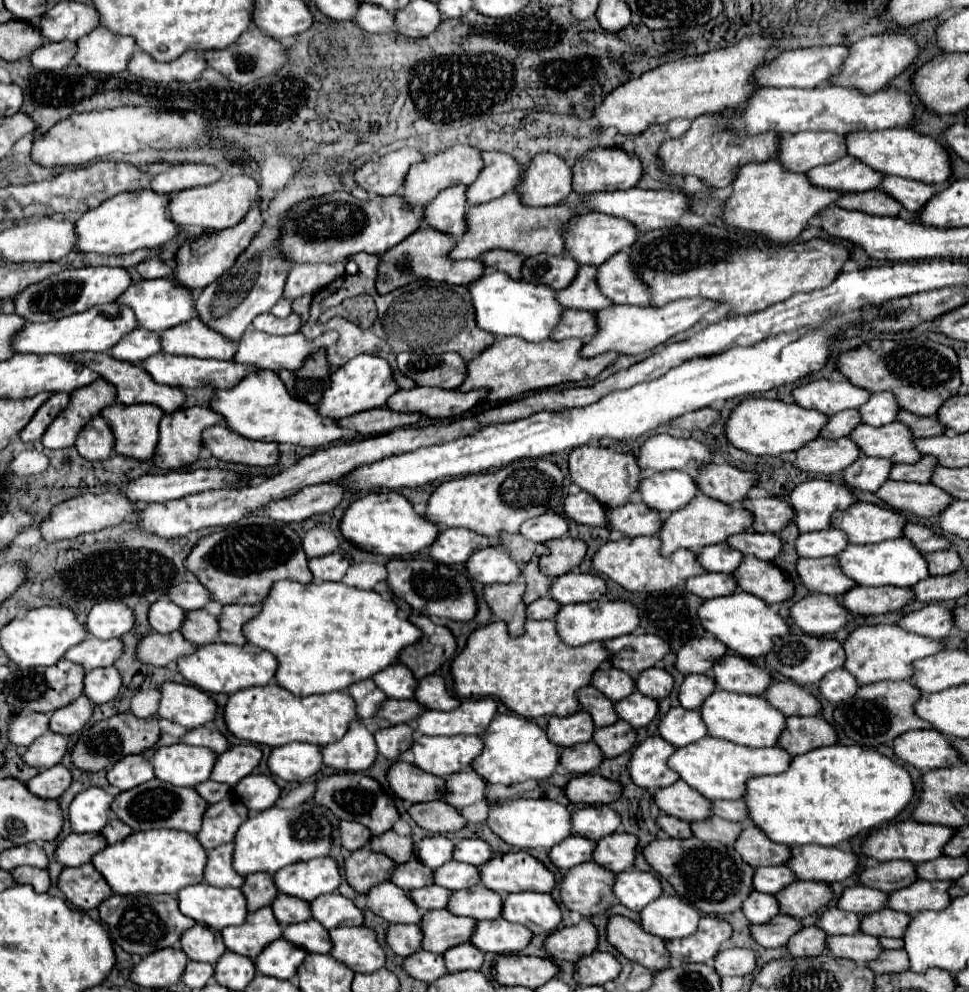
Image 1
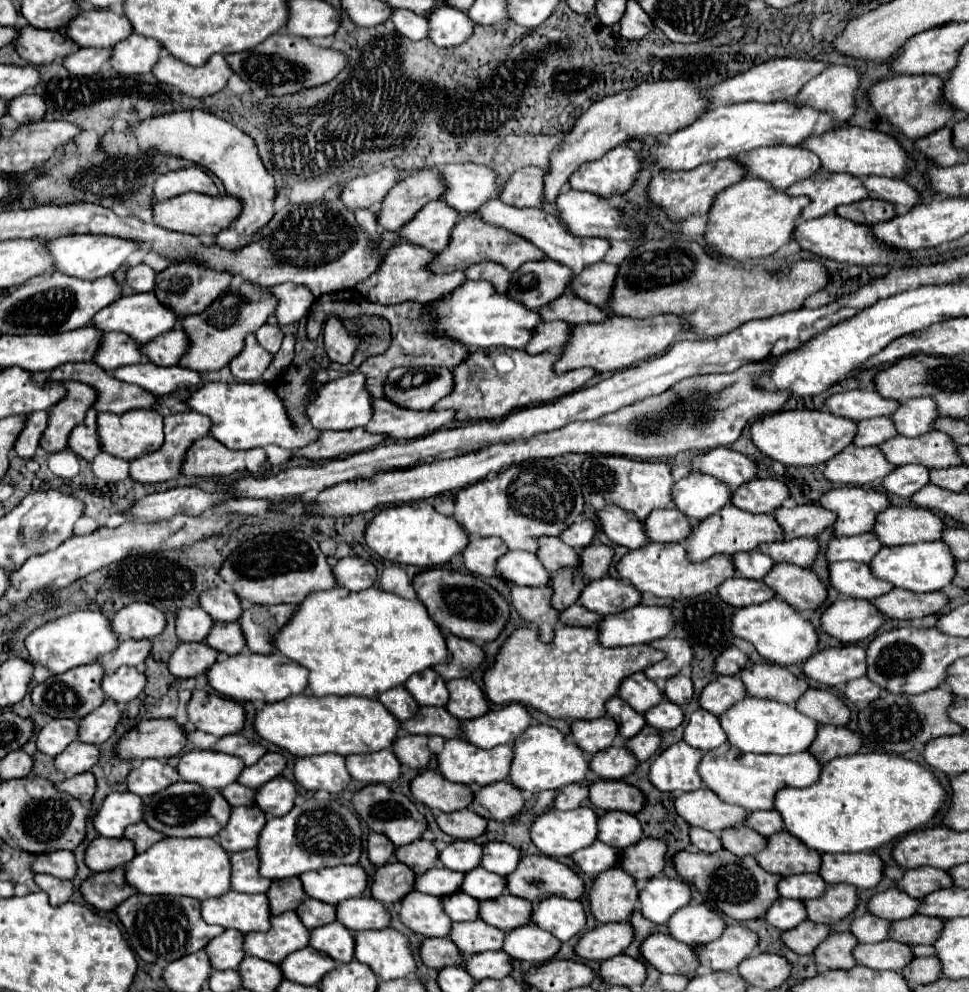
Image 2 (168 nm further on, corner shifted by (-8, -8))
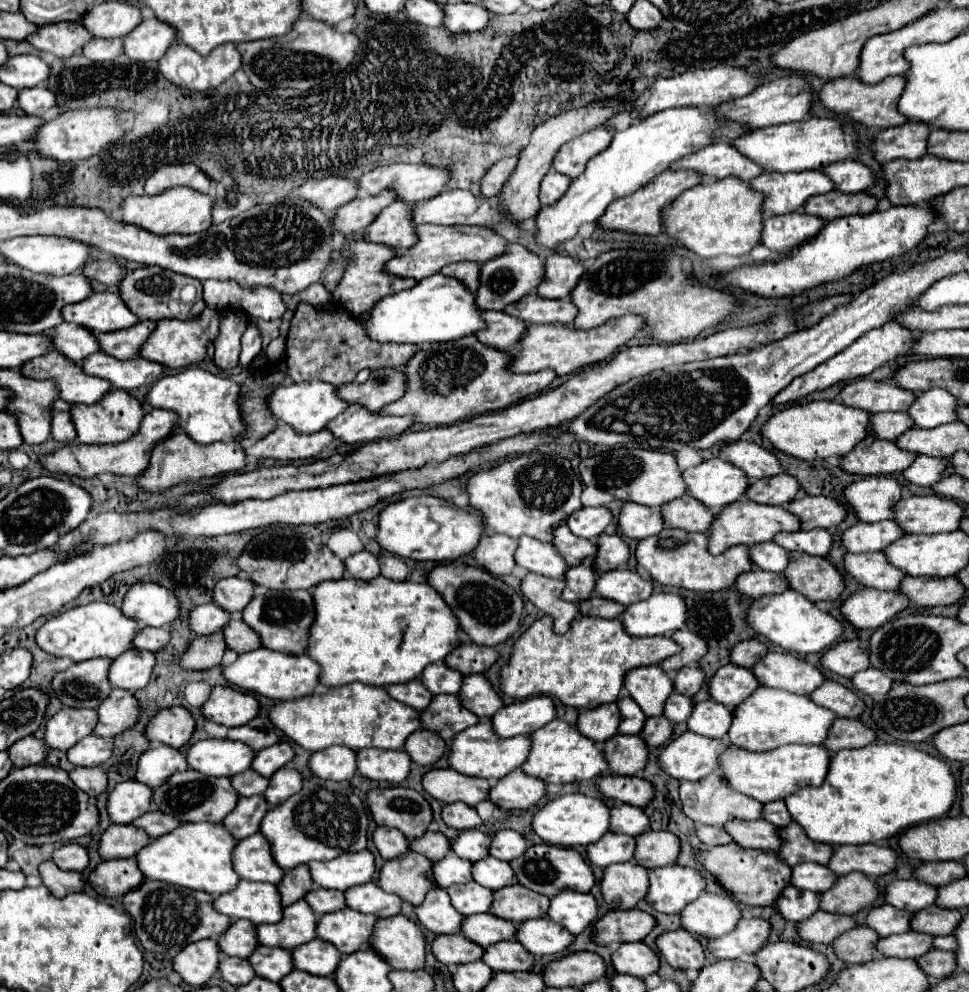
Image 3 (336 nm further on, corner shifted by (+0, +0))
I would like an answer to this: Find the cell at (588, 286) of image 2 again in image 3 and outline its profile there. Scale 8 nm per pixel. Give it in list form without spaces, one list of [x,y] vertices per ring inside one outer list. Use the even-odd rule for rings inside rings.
[[[554,253],[546,259],[546,277],[538,285],[536,293],[548,299],[568,299],[570,289],[578,285],[578,277],[582,277],[582,273],[586,273],[586,267],[580,259]]]

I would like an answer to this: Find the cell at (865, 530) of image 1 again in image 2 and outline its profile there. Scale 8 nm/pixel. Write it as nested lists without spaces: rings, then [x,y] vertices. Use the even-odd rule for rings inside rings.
[[[890,507],[876,517],[876,527],[874,527],[874,533],[882,537],[884,545],[938,541],[942,539],[942,531],[944,531],[942,519],[936,513],[932,513],[930,509],[922,509],[922,507]]]

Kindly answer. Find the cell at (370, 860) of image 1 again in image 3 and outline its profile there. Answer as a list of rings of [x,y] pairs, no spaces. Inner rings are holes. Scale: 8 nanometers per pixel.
[[[416,855],[416,865],[408,871],[400,865],[400,859],[390,859],[380,869],[378,883],[384,891],[398,895],[412,905],[420,905],[426,891],[436,887],[436,883],[430,879],[430,867],[432,863],[422,855]]]

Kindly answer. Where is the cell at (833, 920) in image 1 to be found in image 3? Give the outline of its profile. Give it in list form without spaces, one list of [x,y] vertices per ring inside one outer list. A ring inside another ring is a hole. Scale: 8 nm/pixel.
[[[880,905],[880,907],[872,907],[868,911],[866,927],[874,929],[880,937],[888,937],[888,935],[908,931],[910,919],[912,919],[912,913],[900,911],[892,905]]]

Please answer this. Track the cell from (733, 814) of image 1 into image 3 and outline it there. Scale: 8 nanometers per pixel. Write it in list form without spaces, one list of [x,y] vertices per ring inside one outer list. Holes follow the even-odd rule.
[[[772,801],[772,803],[766,803],[764,809],[762,809],[762,819],[770,821],[772,825],[776,827],[786,827],[792,819],[790,819],[790,813],[784,805],[784,801]]]

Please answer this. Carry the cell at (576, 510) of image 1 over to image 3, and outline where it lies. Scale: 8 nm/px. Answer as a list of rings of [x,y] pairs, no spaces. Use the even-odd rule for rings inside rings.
[[[624,503],[618,515],[618,529],[624,537],[630,539],[644,539],[658,535],[664,527],[660,517],[660,509],[644,507],[638,503]]]

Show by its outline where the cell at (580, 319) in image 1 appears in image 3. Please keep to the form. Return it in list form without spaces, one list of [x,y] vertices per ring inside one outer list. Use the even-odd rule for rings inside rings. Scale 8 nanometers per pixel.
[[[484,311],[482,315],[484,315],[488,327],[484,331],[476,333],[476,337],[482,343],[492,345],[502,351],[510,351],[510,347],[516,347],[518,337],[522,337],[522,333],[528,329],[528,325],[524,321],[518,321],[518,317],[510,317],[504,311]]]

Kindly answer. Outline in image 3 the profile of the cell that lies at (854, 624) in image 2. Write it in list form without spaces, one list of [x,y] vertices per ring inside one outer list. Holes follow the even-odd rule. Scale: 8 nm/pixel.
[[[862,587],[840,605],[840,615],[856,629],[878,629],[906,607],[908,599],[896,591]]]

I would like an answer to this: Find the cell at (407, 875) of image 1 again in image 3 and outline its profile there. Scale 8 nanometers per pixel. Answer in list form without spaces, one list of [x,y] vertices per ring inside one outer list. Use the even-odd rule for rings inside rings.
[[[450,851],[450,855],[446,855],[442,861],[434,863],[432,877],[434,877],[434,883],[438,887],[446,889],[446,887],[450,887],[454,883],[468,883],[468,881],[472,881],[470,869],[472,869],[470,861],[460,859],[460,857],[456,857]]]

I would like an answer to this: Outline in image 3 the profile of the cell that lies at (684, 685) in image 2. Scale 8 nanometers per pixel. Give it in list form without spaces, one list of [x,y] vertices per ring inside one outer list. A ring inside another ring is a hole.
[[[682,667],[676,675],[674,675],[674,691],[682,693],[682,695],[696,695],[700,685],[704,681],[704,673],[700,667]]]

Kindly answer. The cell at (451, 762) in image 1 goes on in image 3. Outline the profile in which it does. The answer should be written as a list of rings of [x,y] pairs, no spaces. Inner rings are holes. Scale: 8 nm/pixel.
[[[482,719],[478,725],[464,729],[462,733],[458,733],[452,739],[450,753],[448,753],[448,765],[462,775],[480,777],[486,773],[486,779],[500,779],[500,777],[508,775],[510,771],[518,769],[524,763],[524,759],[528,757],[528,751],[530,751],[530,739],[528,737],[502,739],[502,737],[494,735],[490,721]]]

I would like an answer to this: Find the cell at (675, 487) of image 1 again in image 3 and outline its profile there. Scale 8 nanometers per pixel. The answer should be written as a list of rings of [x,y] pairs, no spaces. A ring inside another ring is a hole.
[[[712,457],[682,471],[688,493],[714,513],[740,499],[748,487],[748,477],[734,465]]]

